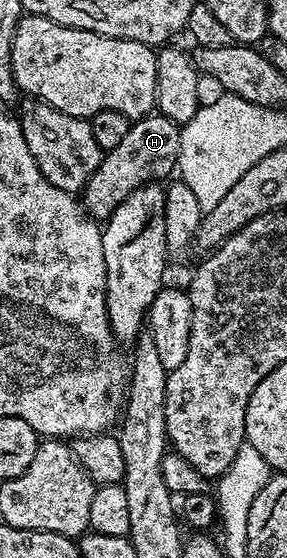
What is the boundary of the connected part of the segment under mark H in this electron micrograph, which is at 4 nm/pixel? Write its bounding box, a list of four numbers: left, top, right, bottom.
[82,111,181,221]

